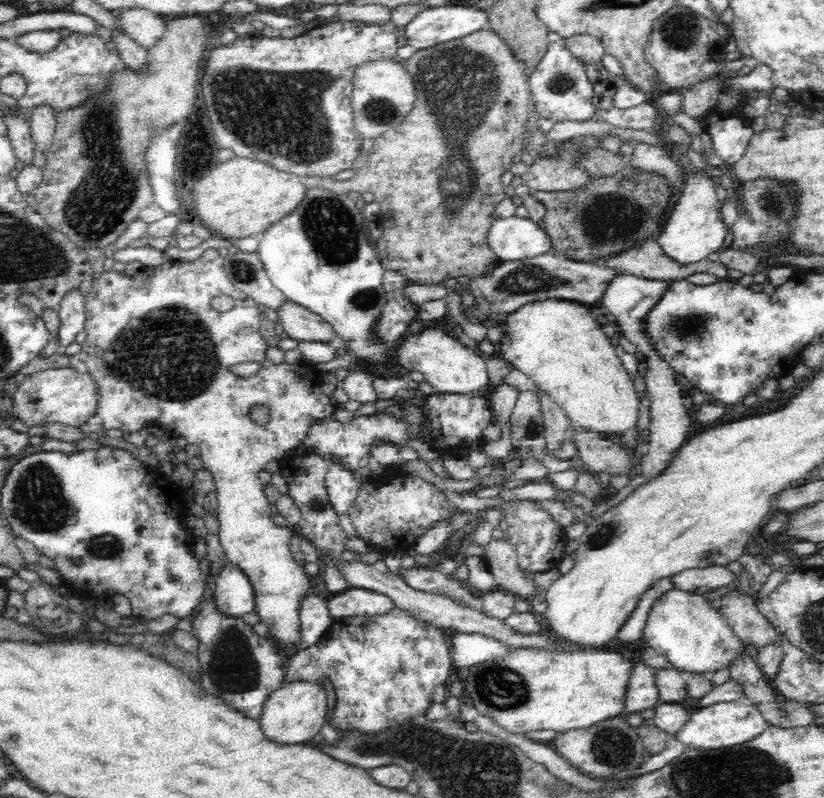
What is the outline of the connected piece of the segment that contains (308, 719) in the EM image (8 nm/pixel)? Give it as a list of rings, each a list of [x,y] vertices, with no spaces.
[[[292,680],[286,682],[280,690],[270,694],[262,712],[262,728],[266,738],[280,744],[308,744],[322,730],[330,710],[328,698],[334,698],[334,690],[328,682],[318,680]]]

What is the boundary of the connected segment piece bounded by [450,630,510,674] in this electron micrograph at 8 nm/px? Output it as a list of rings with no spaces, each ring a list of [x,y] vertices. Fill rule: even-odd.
[[[454,632],[452,636],[452,650],[450,656],[456,666],[456,674],[464,672],[476,664],[494,660],[510,650],[504,642],[484,636],[484,634],[474,634],[474,632]]]

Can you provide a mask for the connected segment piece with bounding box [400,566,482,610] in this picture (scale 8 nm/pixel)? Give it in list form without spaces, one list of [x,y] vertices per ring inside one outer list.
[[[416,566],[412,570],[400,570],[402,578],[420,592],[432,592],[450,596],[454,602],[462,602],[466,606],[472,606],[476,610],[482,610],[482,598],[476,598],[466,590],[466,586],[458,578],[444,578],[438,568],[432,566]]]

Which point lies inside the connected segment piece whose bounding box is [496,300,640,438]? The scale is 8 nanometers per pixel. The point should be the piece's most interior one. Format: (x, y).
(559, 345)

